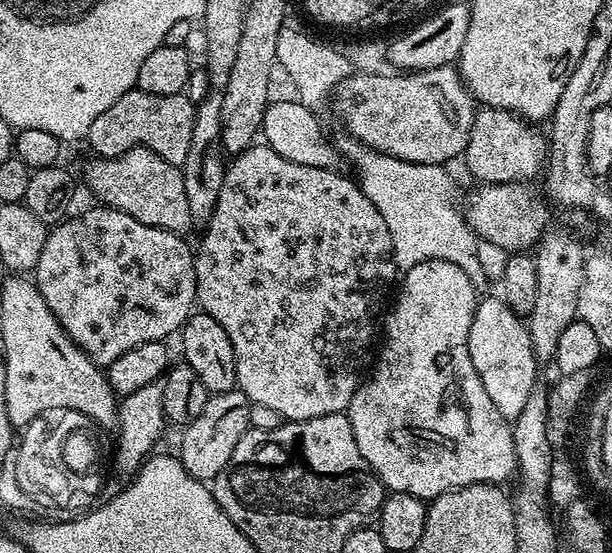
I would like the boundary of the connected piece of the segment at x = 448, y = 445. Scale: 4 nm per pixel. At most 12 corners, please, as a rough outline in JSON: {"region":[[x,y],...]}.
{"region":[[459,265],[408,268],[349,401],[390,492],[432,501],[517,471],[513,428],[464,411],[478,300]]}

